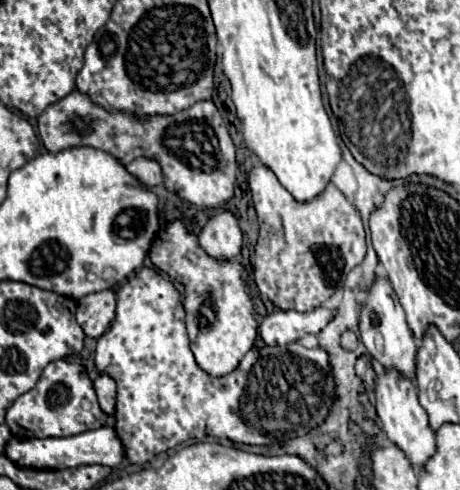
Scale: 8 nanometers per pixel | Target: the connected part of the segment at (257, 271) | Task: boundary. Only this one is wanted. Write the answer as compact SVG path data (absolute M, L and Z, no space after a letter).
M254 167L248 181L260 221L260 235L254 249L254 281L260 295L266 295L284 311L312 311L320 307L334 295L334 285L344 281L364 261L366 233L360 213L334 183L316 199L298 203L268 167Z

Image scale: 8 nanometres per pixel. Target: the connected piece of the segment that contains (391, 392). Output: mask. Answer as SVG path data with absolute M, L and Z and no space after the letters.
M384 371L376 379L376 411L382 423L382 429L390 443L400 447L408 461L414 467L420 467L420 463L428 463L428 455L436 451L436 437L428 425L428 415L418 403L418 395L414 389L414 383L410 379L404 379L398 371Z

